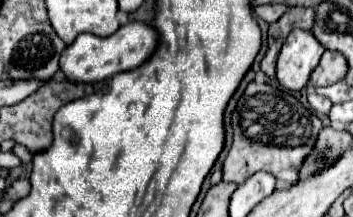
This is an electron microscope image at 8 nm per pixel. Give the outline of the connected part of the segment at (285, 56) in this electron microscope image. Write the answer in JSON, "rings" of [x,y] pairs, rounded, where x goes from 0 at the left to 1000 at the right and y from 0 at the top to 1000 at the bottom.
{"rings":[[[830,138],[790,240],[785,369],[813,415],[853,415],[875,378],[875,341],[915,258],[915,203],[881,157],[881,138]]]}

